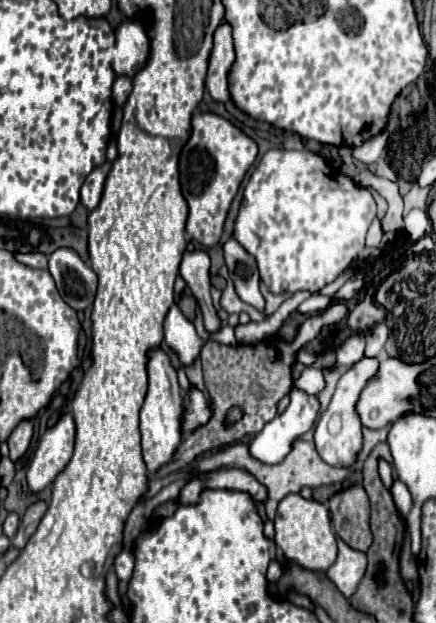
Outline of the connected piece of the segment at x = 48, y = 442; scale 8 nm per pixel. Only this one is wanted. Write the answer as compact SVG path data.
M65 412L59 422L45 432L29 463L27 484L31 492L41 492L53 484L73 456L73 442L75 422L73 416Z

